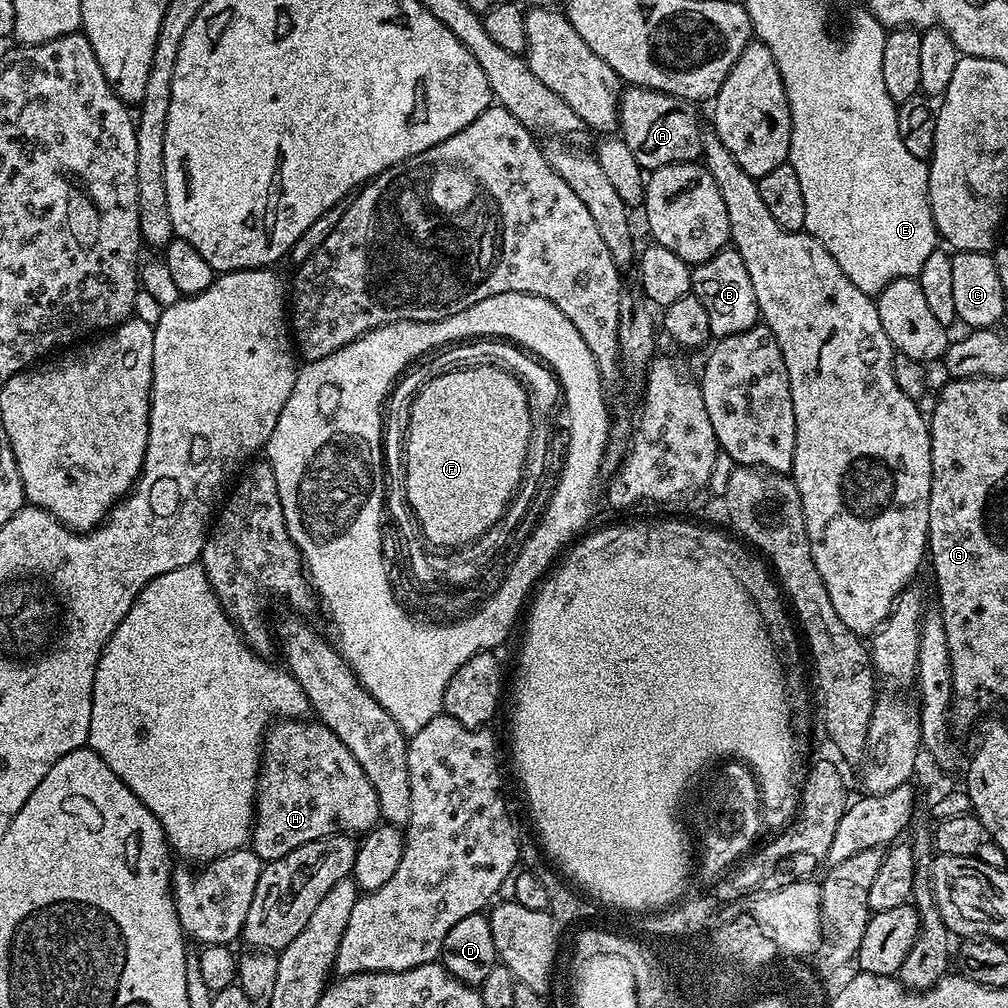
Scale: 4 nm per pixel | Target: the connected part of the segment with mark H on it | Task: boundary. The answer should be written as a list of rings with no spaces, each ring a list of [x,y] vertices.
[[[304,718],[281,719],[279,722],[273,723],[271,727],[269,727],[264,737],[260,774],[256,782],[256,815],[252,822],[252,835],[250,837],[252,853],[262,862],[282,858],[286,854],[290,854],[290,850],[298,850],[298,846],[306,846],[306,842],[314,842],[318,838],[369,832],[370,829],[376,827],[380,820],[378,794],[374,794],[374,786],[370,786],[370,778],[366,778],[366,774],[362,770],[362,766],[358,766],[354,754],[350,754],[350,750],[346,750],[346,746],[343,742],[340,741],[340,739],[337,738],[335,734],[325,726],[325,724],[319,722],[311,722],[312,724],[307,724],[306,721],[307,719]]]

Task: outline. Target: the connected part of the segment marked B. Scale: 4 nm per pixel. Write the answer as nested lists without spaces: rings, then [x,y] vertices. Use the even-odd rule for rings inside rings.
[[[731,246],[692,268],[691,295],[702,302],[713,337],[742,334],[742,330],[757,327],[760,320],[758,298],[754,298],[754,286],[750,283],[746,262],[742,262],[742,254],[738,254]]]

